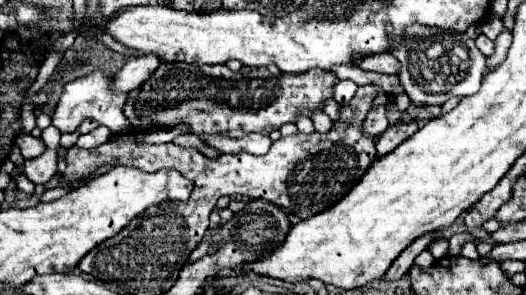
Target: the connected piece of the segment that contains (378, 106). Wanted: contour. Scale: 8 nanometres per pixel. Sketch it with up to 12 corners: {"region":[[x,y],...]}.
{"region":[[386,94],[374,100],[362,130],[374,140],[388,130]]}

